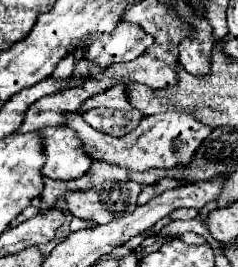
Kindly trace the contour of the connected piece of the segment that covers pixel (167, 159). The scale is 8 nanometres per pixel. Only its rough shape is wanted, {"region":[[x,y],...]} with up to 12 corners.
{"region":[[162,112],[124,138],[80,114],[64,126],[98,160],[128,170],[188,164],[214,130],[194,112]]}

